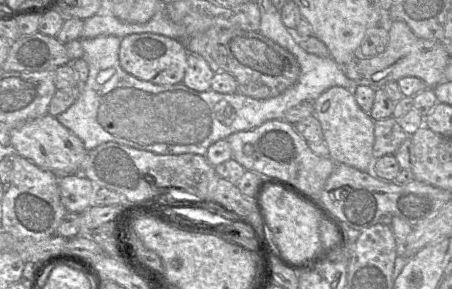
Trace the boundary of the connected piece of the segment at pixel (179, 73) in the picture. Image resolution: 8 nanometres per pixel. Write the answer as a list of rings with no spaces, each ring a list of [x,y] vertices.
[[[133,33],[122,38],[119,48],[121,67],[134,77],[158,85],[181,83],[187,70],[188,50],[179,39],[155,33]]]

